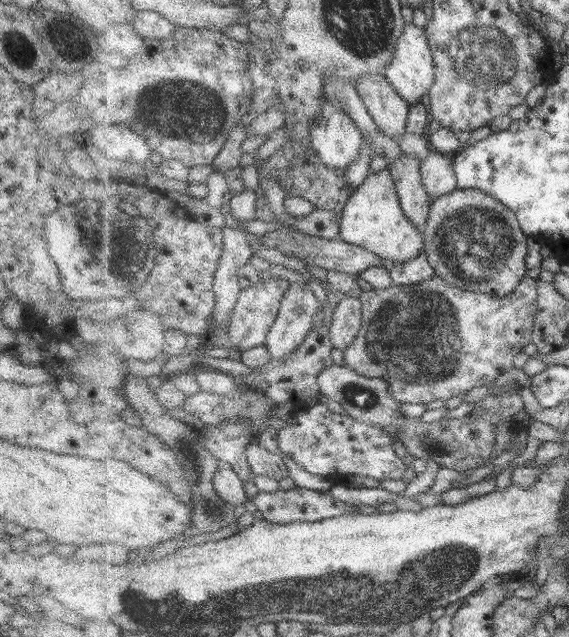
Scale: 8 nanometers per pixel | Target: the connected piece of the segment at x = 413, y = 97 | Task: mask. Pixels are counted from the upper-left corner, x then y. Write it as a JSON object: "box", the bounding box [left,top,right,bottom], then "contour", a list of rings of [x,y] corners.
{"box":[383,23,435,105],"contour":[[[413,23],[406,24],[398,44],[390,64],[386,66],[383,73],[388,77],[398,94],[411,105],[420,101],[420,98],[424,94],[428,94],[435,84],[434,54],[430,49],[429,37],[425,35],[425,29],[415,26]]]}

